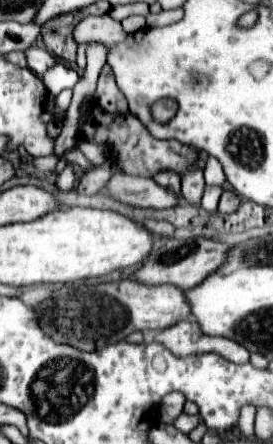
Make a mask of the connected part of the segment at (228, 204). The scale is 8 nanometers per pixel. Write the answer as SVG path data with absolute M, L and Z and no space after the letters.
M223 191L223 195L221 195L221 199L219 199L219 211L221 213L231 213L231 211L235 211L239 207L239 197L237 197L237 193L235 191Z

